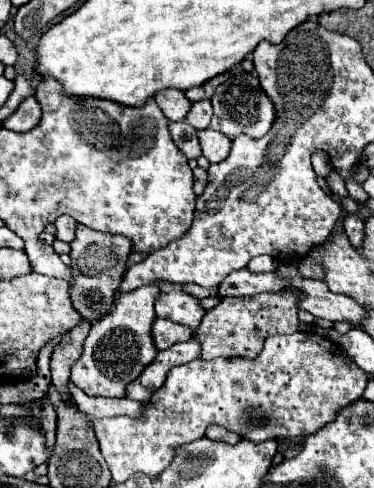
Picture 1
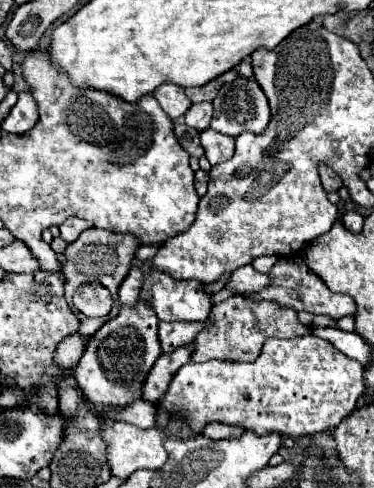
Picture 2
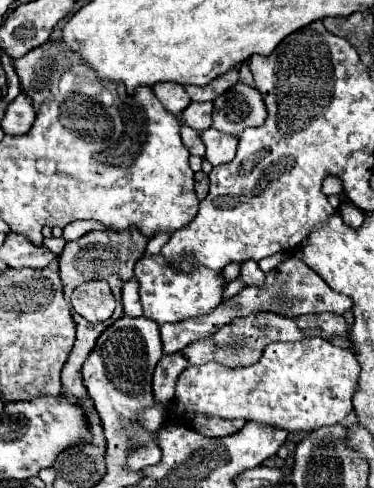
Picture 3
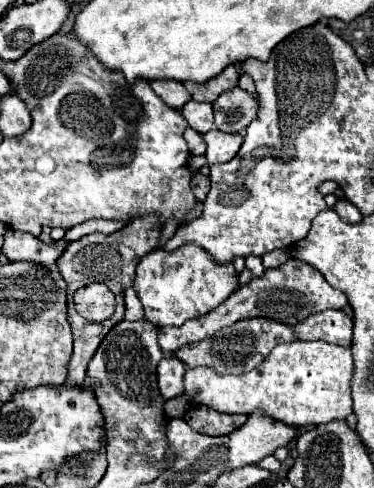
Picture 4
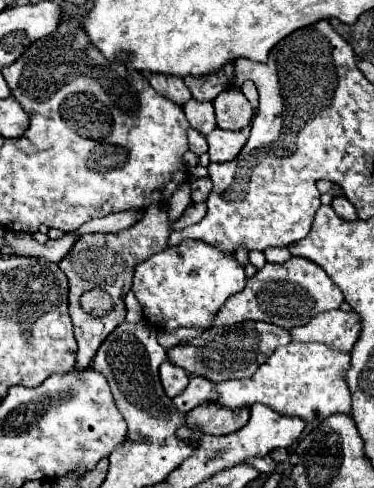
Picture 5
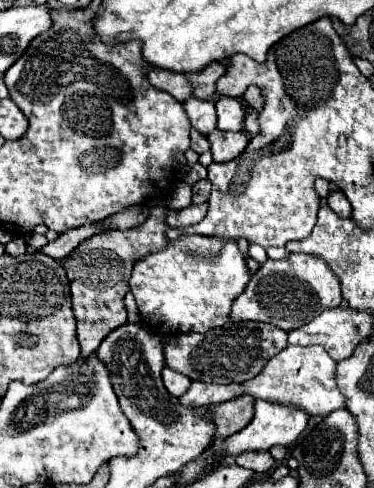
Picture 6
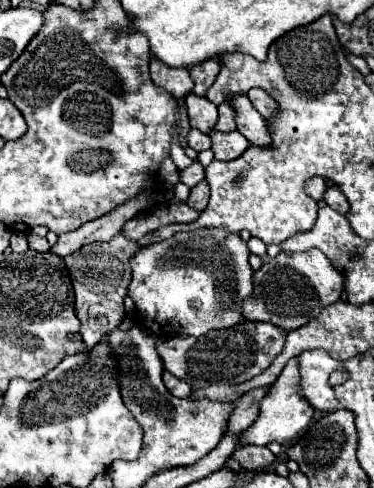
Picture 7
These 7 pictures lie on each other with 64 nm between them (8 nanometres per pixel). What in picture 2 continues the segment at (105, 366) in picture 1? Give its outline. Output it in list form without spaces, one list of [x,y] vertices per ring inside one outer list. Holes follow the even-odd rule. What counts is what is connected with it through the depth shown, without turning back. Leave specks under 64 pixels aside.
[[[138,296],[134,306],[128,308],[128,304],[122,304],[118,316],[104,322],[96,334],[90,336],[92,340],[88,340],[84,356],[72,374],[84,396],[104,412],[106,422],[110,422],[106,416],[108,406],[120,408],[140,398],[140,384],[144,382],[148,368],[152,368],[156,358],[162,354],[160,342],[156,340],[156,324],[156,312],[142,300],[142,296]]]

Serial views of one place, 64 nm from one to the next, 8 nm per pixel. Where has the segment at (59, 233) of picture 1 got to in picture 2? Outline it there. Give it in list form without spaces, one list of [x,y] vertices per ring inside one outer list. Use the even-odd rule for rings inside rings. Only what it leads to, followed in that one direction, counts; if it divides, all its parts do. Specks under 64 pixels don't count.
[[[68,218],[60,224],[60,238],[62,240],[76,240],[80,232],[84,232],[86,228],[90,228],[88,222],[80,220],[80,218]]]

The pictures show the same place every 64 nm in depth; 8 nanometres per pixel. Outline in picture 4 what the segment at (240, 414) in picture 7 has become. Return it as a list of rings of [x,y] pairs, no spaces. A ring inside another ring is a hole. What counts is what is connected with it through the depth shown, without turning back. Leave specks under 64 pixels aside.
[[[192,408],[186,414],[186,422],[206,436],[224,436],[238,430],[248,416],[226,416],[220,412],[212,412],[208,408]]]

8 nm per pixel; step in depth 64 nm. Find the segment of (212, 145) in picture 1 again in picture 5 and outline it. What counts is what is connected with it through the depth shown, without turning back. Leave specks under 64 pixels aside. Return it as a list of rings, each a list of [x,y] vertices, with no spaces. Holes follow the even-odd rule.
[[[212,130],[208,136],[208,154],[210,162],[228,162],[242,150],[242,144],[248,140],[242,132],[226,132],[226,130]]]

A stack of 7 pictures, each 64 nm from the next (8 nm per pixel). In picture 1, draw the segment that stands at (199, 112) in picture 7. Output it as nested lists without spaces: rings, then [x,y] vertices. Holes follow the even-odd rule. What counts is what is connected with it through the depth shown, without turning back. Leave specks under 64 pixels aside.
[[[200,100],[200,102],[194,102],[188,116],[186,116],[186,122],[190,126],[194,126],[196,130],[204,130],[210,126],[210,118],[212,118],[212,104],[210,100]]]

